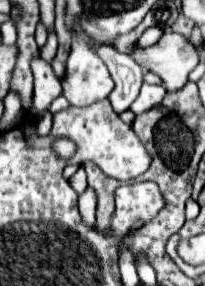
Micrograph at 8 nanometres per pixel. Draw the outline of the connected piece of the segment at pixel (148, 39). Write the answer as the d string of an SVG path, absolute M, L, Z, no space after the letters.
M148 28L140 36L140 40L138 40L138 48L150 48L150 46L154 46L160 40L160 36L162 36L162 30L160 28Z

